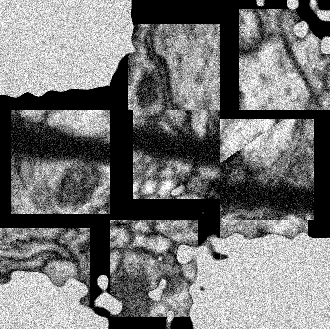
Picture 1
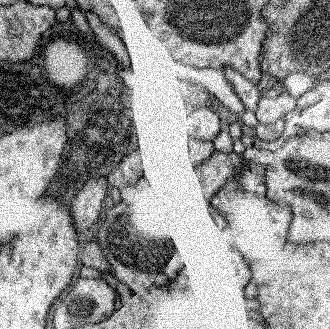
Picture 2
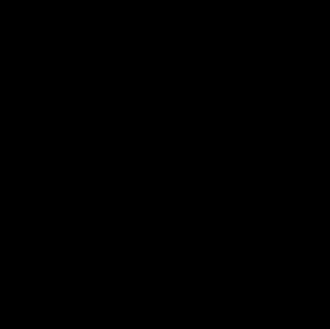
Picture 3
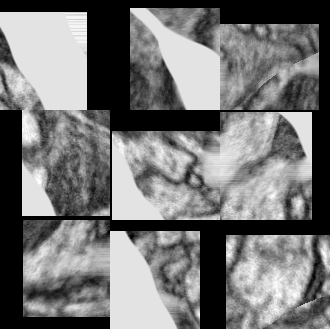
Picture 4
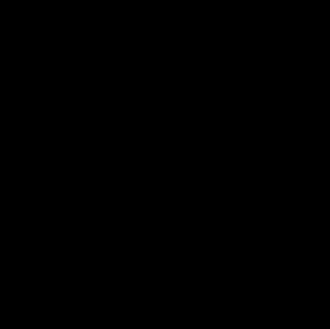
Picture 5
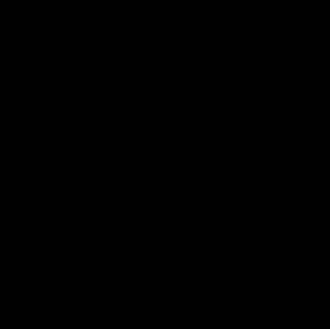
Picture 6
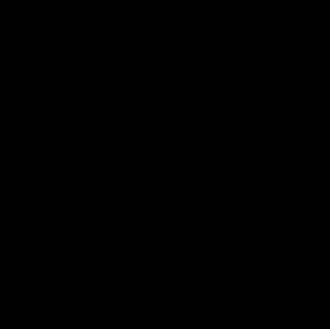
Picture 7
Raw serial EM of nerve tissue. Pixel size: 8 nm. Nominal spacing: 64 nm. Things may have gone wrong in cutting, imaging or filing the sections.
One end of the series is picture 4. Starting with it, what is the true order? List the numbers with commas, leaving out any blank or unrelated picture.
4, 2, 1

